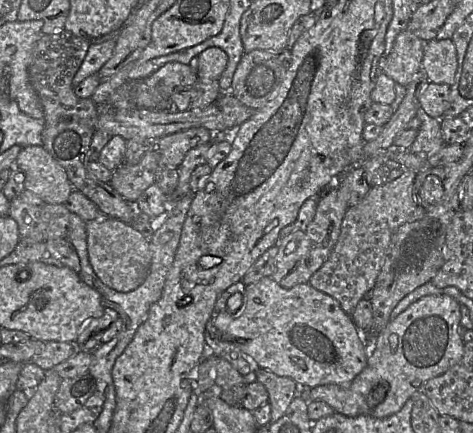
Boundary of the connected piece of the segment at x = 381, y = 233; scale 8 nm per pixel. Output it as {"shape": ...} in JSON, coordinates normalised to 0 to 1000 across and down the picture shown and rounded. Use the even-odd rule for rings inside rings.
{"shape":[[[856,393],[839,413],[784,432],[759,469],[736,478],[696,596],[653,647],[666,667],[708,688],[740,730],[757,697],[791,663],[829,540],[846,520],[899,499],[899,483],[873,464],[882,402],[877,393]]]}

